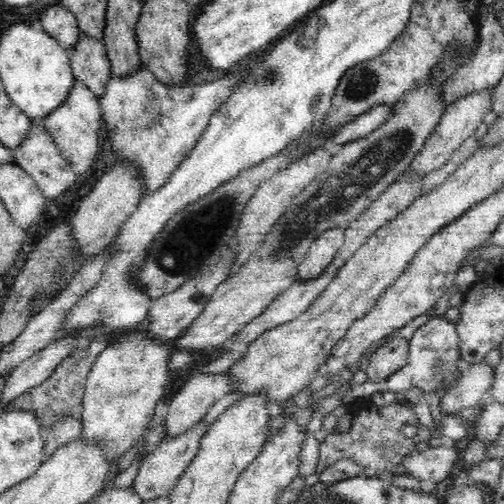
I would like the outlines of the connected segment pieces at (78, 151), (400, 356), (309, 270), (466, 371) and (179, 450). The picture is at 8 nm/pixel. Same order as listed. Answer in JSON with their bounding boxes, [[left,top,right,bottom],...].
[[43,79,104,174],[365,338,408,381],[297,227,345,281],[440,361,495,416],[131,422,210,501]]

